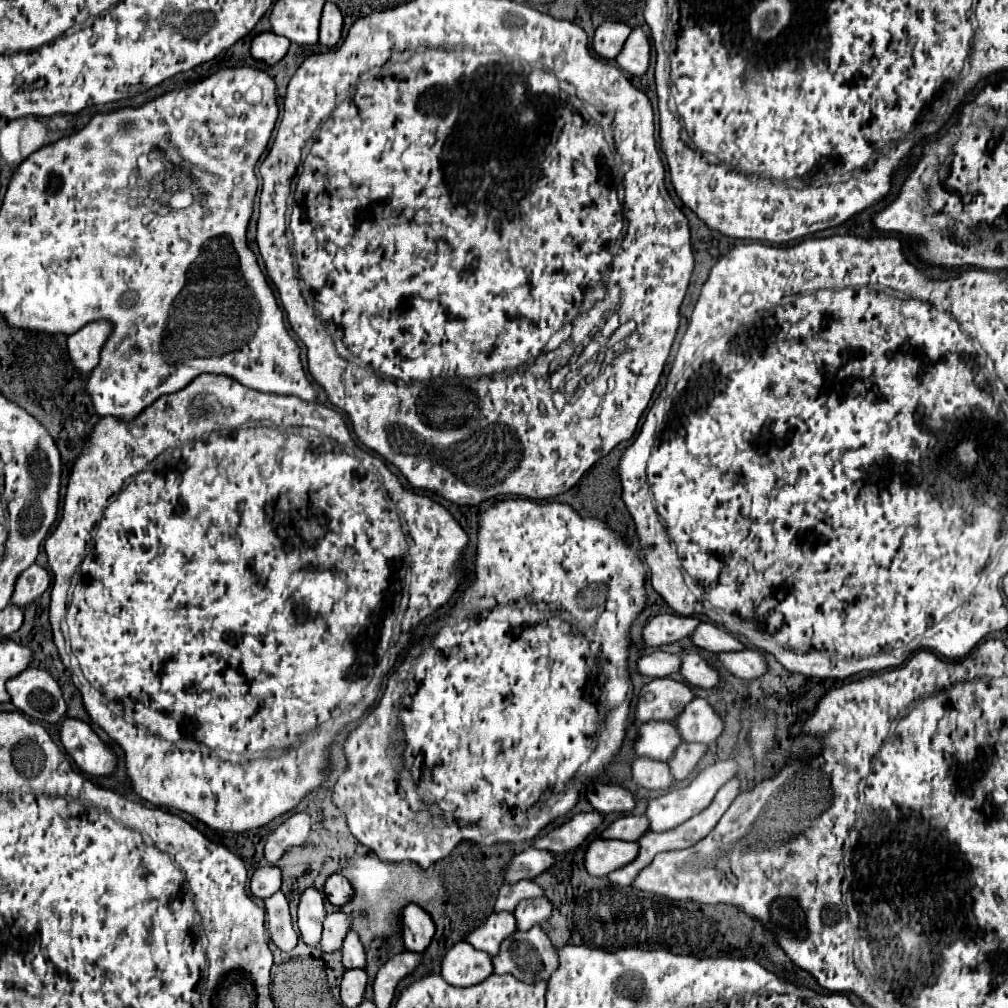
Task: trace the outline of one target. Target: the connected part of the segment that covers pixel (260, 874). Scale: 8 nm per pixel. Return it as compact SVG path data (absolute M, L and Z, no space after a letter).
M264 865L254 871L250 879L250 891L254 897L266 899L280 889L280 883L282 883L280 869L276 865Z

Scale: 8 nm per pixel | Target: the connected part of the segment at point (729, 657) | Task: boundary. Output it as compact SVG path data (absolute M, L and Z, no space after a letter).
M758 649L718 653L718 659L720 659L722 667L738 679L756 679L766 671L764 655Z

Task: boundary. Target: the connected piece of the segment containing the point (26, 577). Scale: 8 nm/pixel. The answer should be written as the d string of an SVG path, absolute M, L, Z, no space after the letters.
M34 563L16 579L10 603L16 607L26 607L28 603L34 603L48 589L48 585L50 585L48 571Z

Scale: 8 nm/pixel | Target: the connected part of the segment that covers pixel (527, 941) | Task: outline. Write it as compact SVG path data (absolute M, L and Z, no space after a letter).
M532 927L528 931L514 931L500 943L498 955L492 957L492 967L494 973L510 973L516 979L524 983L534 983L534 981L548 981L548 975L556 969L556 953L546 937L546 933L540 927Z

